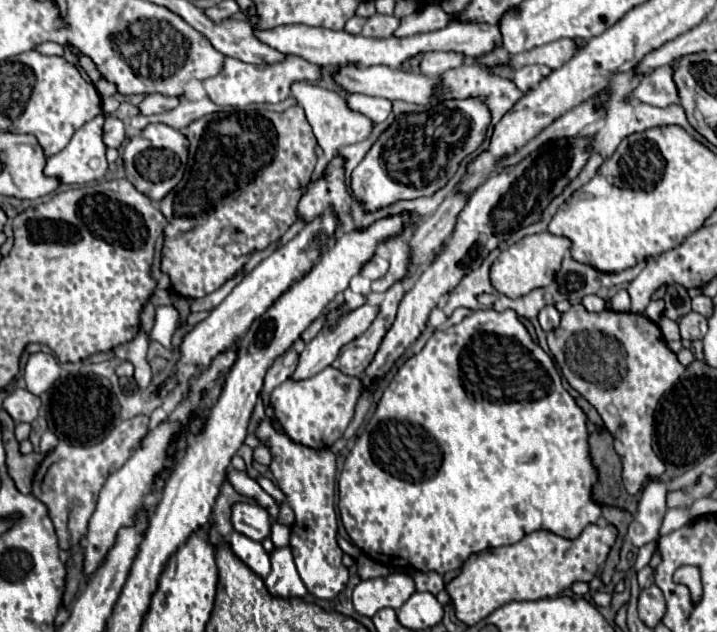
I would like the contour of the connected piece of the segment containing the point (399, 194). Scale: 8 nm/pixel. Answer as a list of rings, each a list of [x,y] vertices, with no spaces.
[[[467,97],[467,99],[445,99],[439,105],[423,113],[403,113],[399,115],[373,143],[365,159],[351,173],[351,193],[361,201],[365,211],[377,211],[387,205],[405,199],[431,197],[447,185],[447,181],[457,173],[461,161],[473,155],[487,137],[487,127],[491,125],[491,111],[485,103],[485,97]]]

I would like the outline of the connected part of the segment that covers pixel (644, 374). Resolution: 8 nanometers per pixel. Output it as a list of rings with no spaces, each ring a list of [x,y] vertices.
[[[573,305],[571,311],[563,313],[561,325],[555,331],[547,333],[547,343],[567,383],[597,409],[607,431],[611,433],[615,453],[619,455],[623,465],[621,477],[627,493],[635,495],[649,479],[661,477],[665,465],[651,449],[653,413],[657,409],[661,395],[677,383],[685,367],[679,363],[677,355],[667,347],[657,323],[649,321],[645,315],[639,313],[617,313],[609,309],[601,313],[589,313],[583,305]]]

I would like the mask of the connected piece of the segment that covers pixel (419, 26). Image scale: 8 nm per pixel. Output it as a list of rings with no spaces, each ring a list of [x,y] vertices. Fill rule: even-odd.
[[[427,5],[419,15],[407,15],[399,21],[399,27],[395,29],[395,37],[411,37],[415,33],[427,33],[445,27],[453,17],[447,15],[439,5]]]

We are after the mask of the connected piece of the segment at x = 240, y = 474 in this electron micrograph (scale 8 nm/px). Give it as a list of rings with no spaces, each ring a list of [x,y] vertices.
[[[229,465],[229,467],[227,467],[227,479],[229,479],[229,483],[233,485],[233,489],[235,489],[237,493],[241,493],[241,495],[245,495],[245,497],[251,497],[257,505],[265,507],[273,519],[277,517],[277,513],[279,513],[277,503],[273,501],[273,497],[269,497],[269,495],[261,489],[261,485],[259,485],[253,477],[249,477],[245,471],[237,471],[233,465]]]

